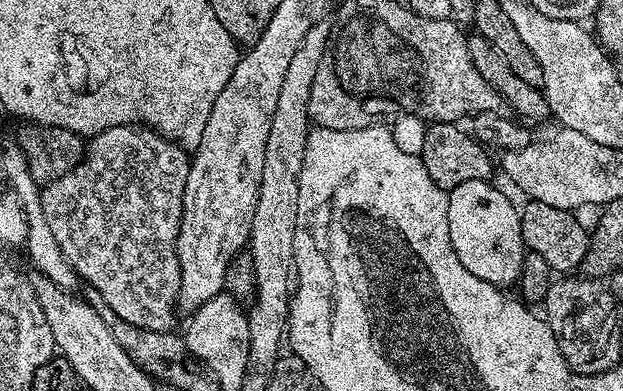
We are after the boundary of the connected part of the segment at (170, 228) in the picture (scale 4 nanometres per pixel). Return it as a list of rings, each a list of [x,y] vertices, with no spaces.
[[[114,126],[108,130],[94,135],[86,143],[85,157],[73,172],[65,172],[61,180],[53,180],[41,190],[41,208],[45,216],[45,224],[57,236],[57,244],[61,244],[61,252],[67,257],[67,263],[75,271],[80,279],[84,278],[87,286],[92,286],[101,292],[105,298],[105,304],[113,308],[113,312],[133,325],[147,330],[170,331],[175,325],[175,314],[177,315],[176,303],[179,301],[179,289],[181,288],[181,268],[175,251],[175,237],[181,224],[181,212],[183,211],[183,197],[185,196],[185,180],[189,176],[191,160],[188,151],[182,146],[170,142],[168,138],[162,137],[150,128],[134,126]]]

